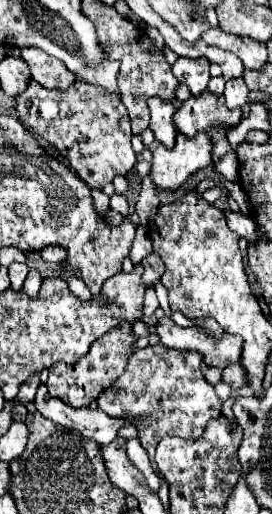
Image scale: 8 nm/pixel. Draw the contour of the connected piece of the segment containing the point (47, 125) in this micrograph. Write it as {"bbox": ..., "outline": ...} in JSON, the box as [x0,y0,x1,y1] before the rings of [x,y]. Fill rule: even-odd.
{"bbox":[16,80,138,188],"outline":[[[32,80],[16,100],[18,120],[30,126],[62,158],[66,158],[70,162],[70,168],[90,188],[102,188],[104,184],[112,182],[114,176],[132,172],[138,158],[130,144],[130,118],[118,96],[108,94],[106,90],[86,82],[74,82],[66,92],[60,92],[42,88],[38,82]],[[94,106],[96,116],[92,116]]]}

